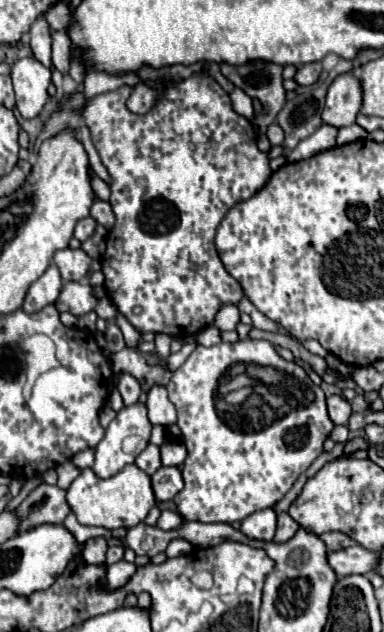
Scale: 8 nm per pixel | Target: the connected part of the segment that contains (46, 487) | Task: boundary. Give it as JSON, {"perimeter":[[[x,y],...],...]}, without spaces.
{"perimeter":[[[40,484],[36,490],[32,490],[32,494],[16,508],[20,518],[24,516],[24,522],[28,526],[22,528],[20,522],[20,532],[26,532],[40,524],[62,524],[64,518],[70,514],[64,492],[66,490],[50,484]]]}

